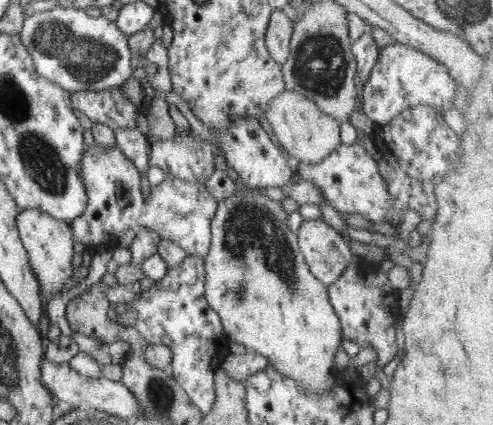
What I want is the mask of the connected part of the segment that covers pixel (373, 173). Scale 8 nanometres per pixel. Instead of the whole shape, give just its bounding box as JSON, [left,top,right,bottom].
[294,142,391,222]

